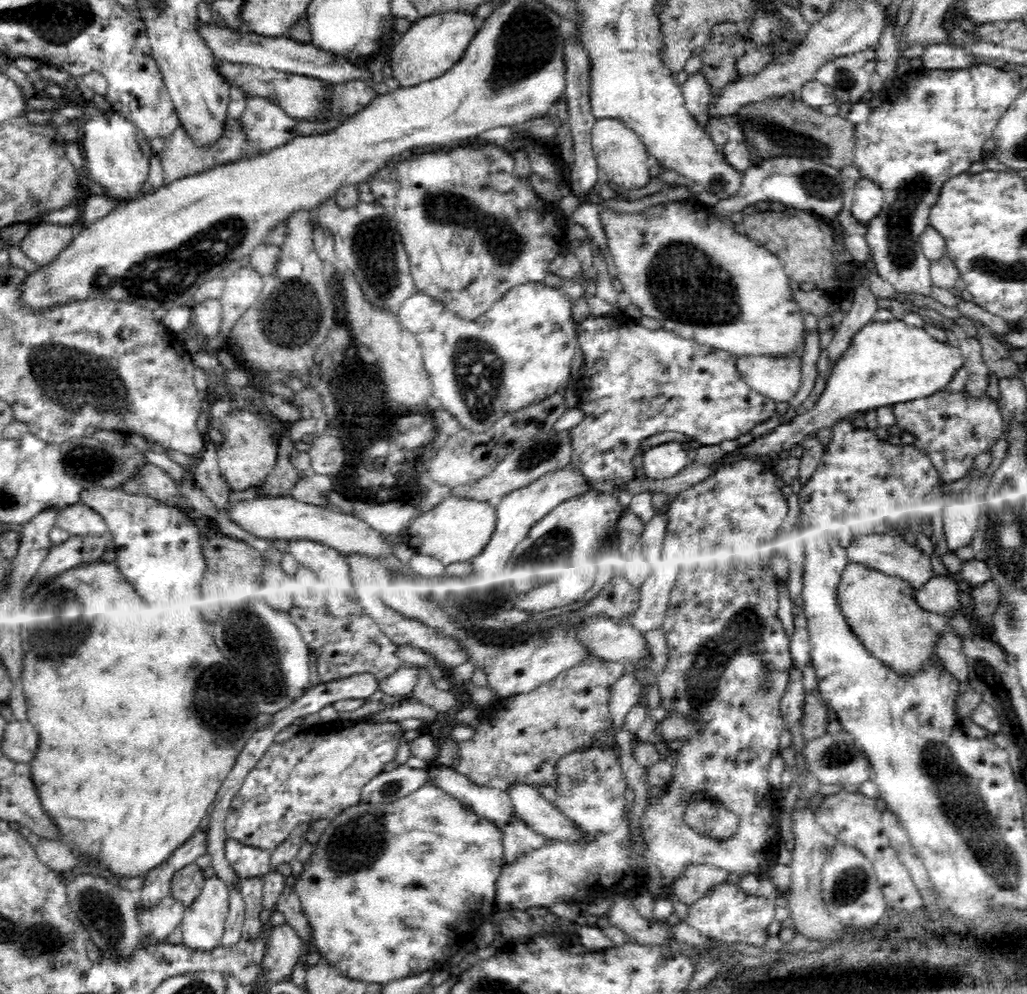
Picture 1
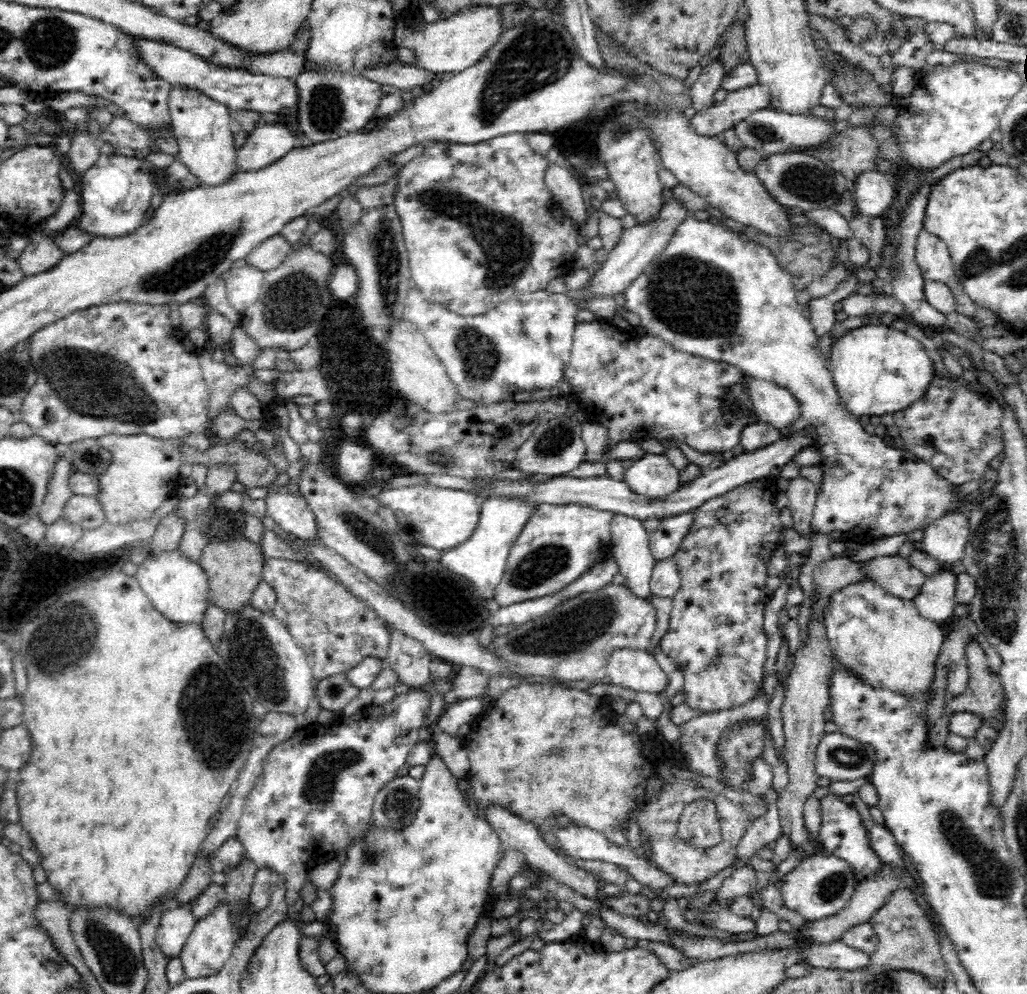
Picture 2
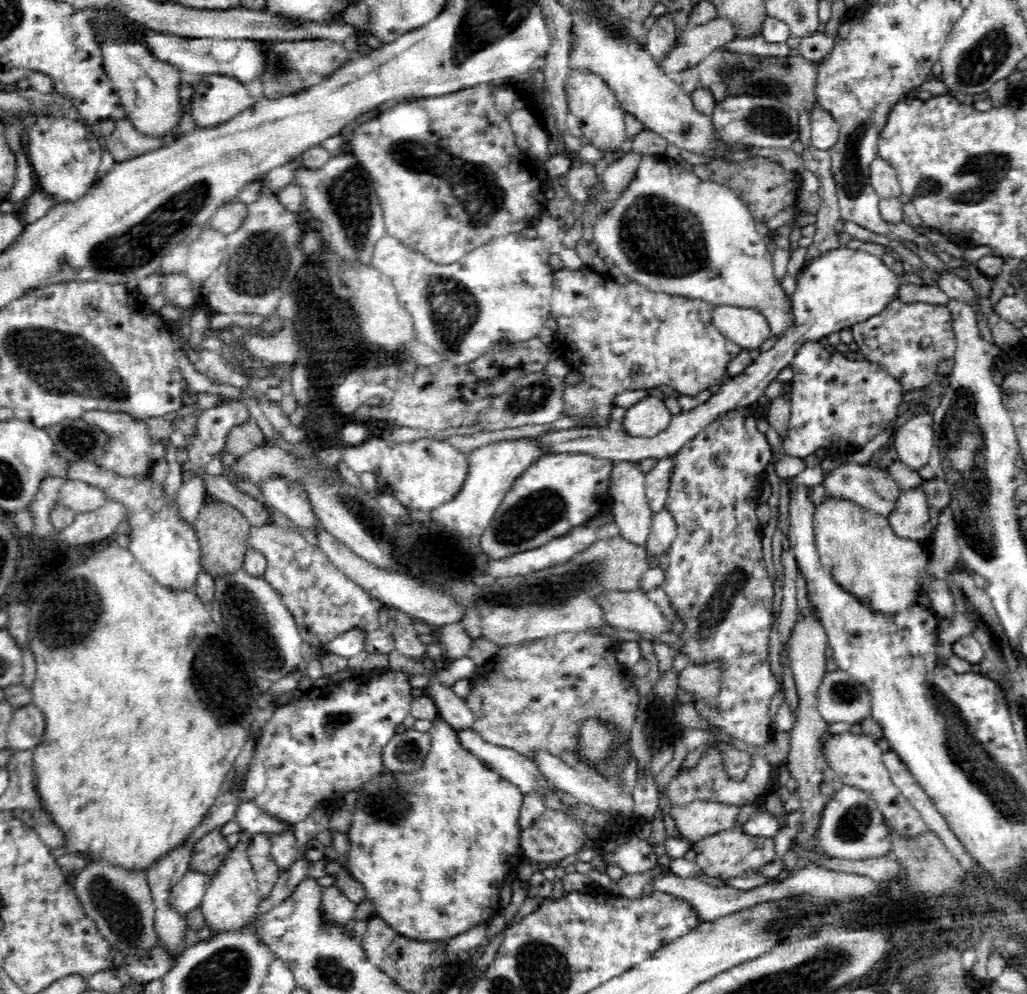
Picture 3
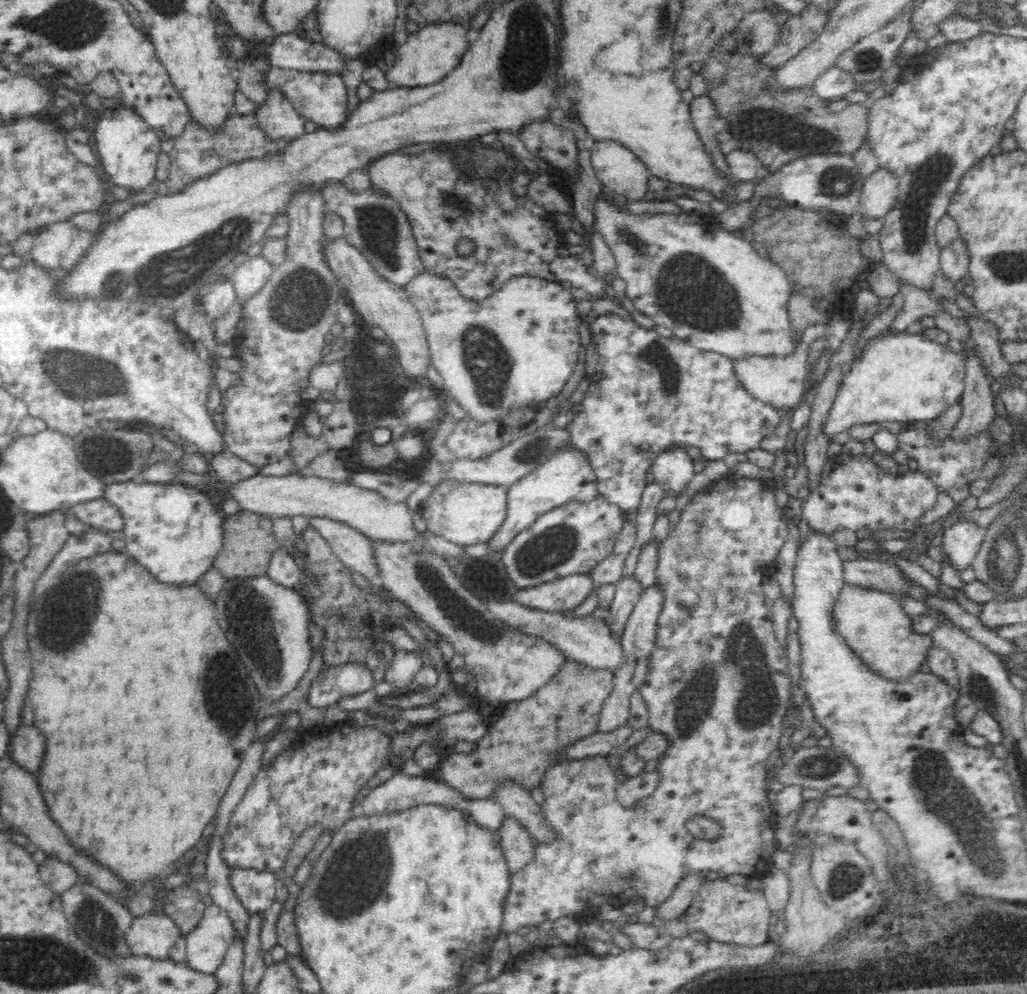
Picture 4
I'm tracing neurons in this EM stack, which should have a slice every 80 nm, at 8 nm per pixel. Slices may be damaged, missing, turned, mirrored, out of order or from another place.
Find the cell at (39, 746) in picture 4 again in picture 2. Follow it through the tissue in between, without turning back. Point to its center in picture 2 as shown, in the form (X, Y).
(12, 752)

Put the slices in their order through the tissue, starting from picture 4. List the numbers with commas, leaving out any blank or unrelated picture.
4, 1, 3, 2

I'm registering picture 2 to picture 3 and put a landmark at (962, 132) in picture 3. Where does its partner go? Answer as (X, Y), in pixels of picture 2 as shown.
(1019, 205)

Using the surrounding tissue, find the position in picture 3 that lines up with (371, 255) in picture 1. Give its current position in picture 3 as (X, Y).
(344, 201)

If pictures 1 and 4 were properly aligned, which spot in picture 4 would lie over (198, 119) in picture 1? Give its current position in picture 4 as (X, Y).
(207, 122)

